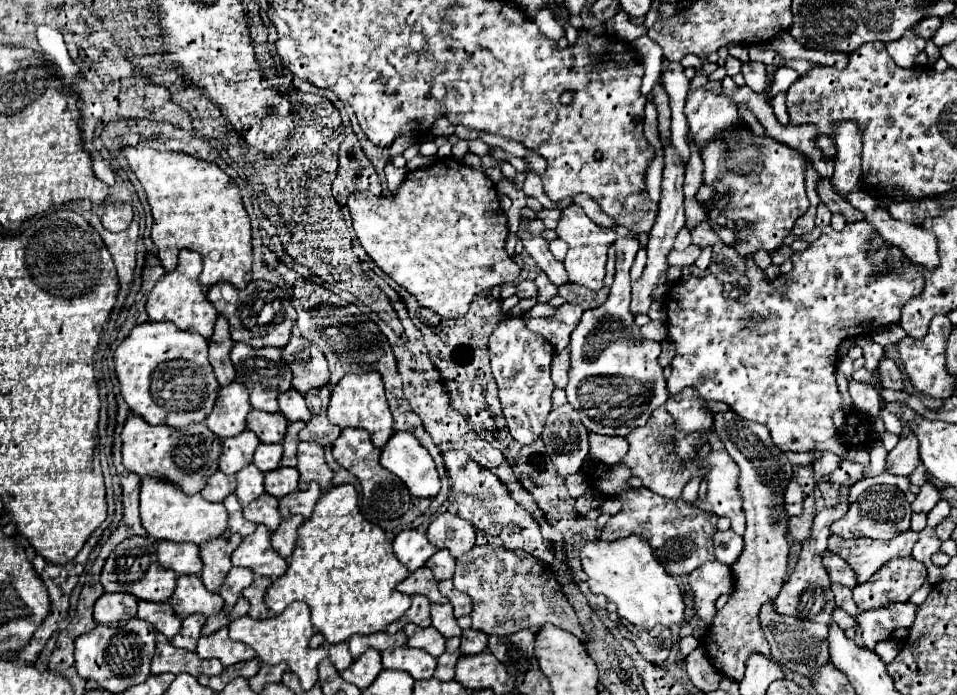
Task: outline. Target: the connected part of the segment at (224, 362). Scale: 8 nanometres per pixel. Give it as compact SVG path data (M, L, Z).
M218 316L216 320L216 326L214 326L214 334L208 342L210 346L210 364L214 368L214 374L220 382L220 386L226 386L234 380L236 372L234 372L234 366L232 366L232 360L230 360L230 350L234 346L234 340L230 338L230 330L228 330L228 322L226 318Z

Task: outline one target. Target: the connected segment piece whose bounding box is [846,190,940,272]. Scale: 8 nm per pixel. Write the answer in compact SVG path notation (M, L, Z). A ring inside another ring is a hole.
M854 190L846 200L856 208L866 214L866 220L876 226L890 244L898 246L908 260L914 264L924 266L926 270L936 270L940 266L940 256L938 256L938 240L936 234L930 230L924 230L922 226L914 226L908 222L898 222L890 218L890 214L882 208L878 208L876 200L862 192Z

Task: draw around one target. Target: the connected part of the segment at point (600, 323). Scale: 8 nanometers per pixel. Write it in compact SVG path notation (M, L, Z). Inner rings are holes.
M626 238L622 242L616 242L614 248L616 248L616 278L610 288L610 296L602 306L584 312L582 322L578 324L578 330L574 330L572 340L570 340L572 362L568 370L566 394L568 394L568 402L578 410L582 424L590 432L612 432L614 424L618 424L616 420L622 420L626 432L630 432L634 426L642 426L642 422L646 422L646 418L670 398L668 388L666 388L666 378L662 374L662 366L658 364L660 342L644 340L640 334L640 328L634 322L628 322L620 328L620 316L632 316L630 312L630 266L638 252L638 240ZM588 410L598 410L596 418L592 418L594 414L588 414Z

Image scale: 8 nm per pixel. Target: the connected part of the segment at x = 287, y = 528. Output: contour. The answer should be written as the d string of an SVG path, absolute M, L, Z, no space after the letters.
M300 514L286 518L280 522L278 530L272 534L272 548L282 556L288 558L292 554L292 550L296 548L296 540L298 540L298 526L304 522L304 518Z

